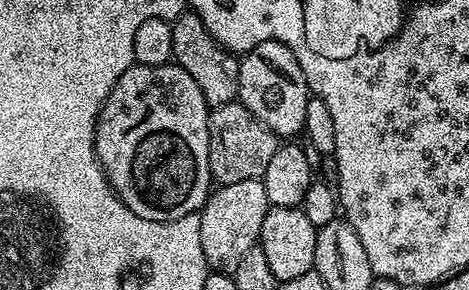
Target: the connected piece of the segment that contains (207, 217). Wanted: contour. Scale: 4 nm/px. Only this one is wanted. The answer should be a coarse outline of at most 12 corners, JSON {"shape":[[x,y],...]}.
{"shape":[[261,179],[213,189],[200,215],[209,271],[233,274],[269,209]]}

